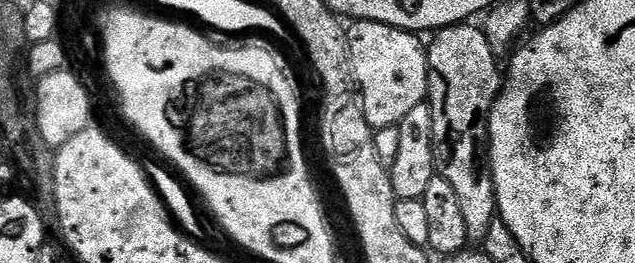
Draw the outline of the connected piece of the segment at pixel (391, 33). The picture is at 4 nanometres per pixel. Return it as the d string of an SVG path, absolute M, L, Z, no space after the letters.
M353 20L347 26L348 46L352 56L352 75L358 86L358 100L364 106L364 115L373 130L399 126L414 111L414 107L425 104L428 95L428 51L417 34L406 29L390 27L377 21Z

